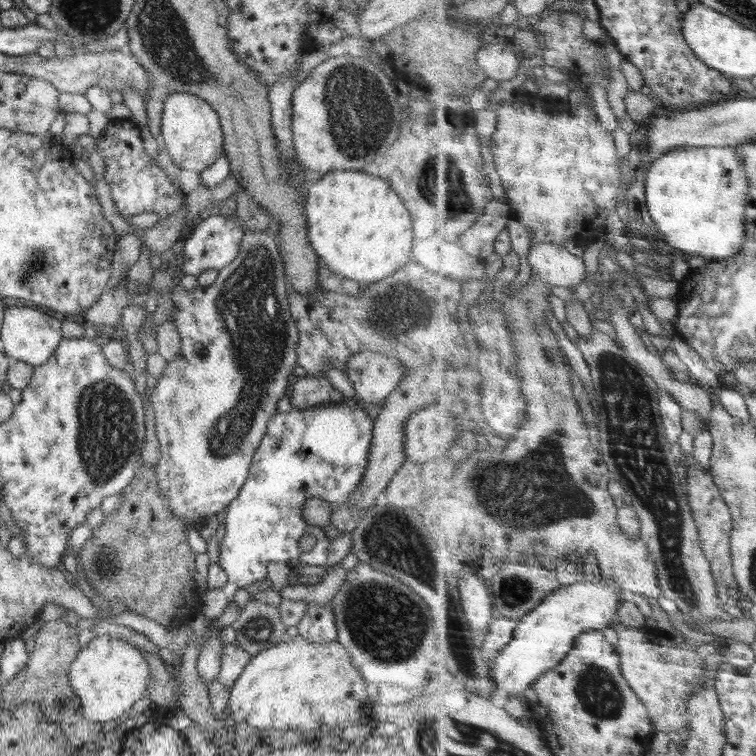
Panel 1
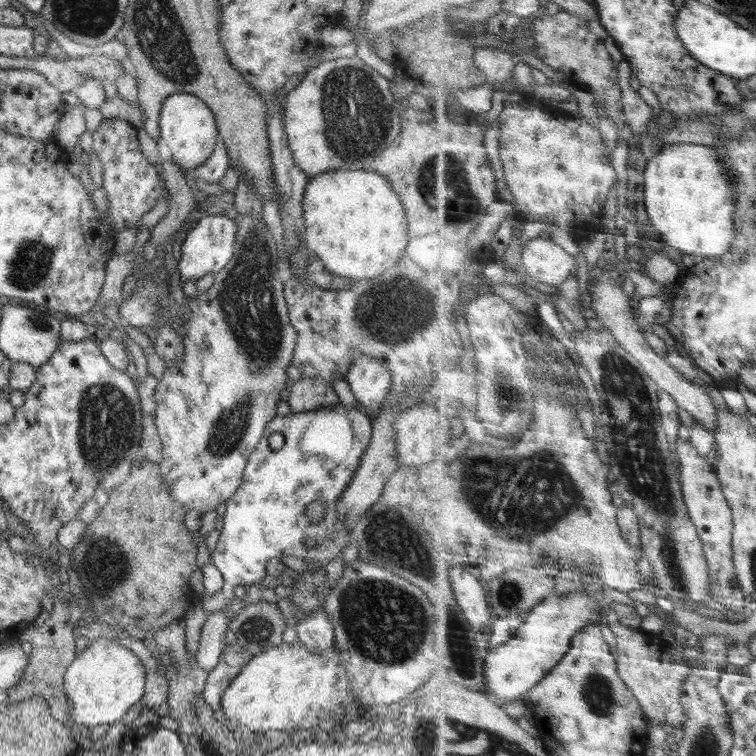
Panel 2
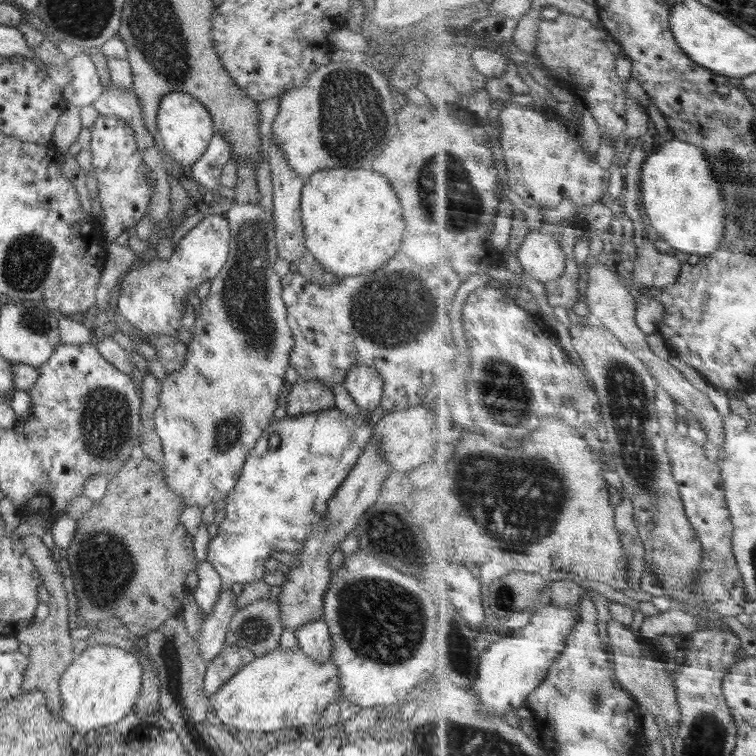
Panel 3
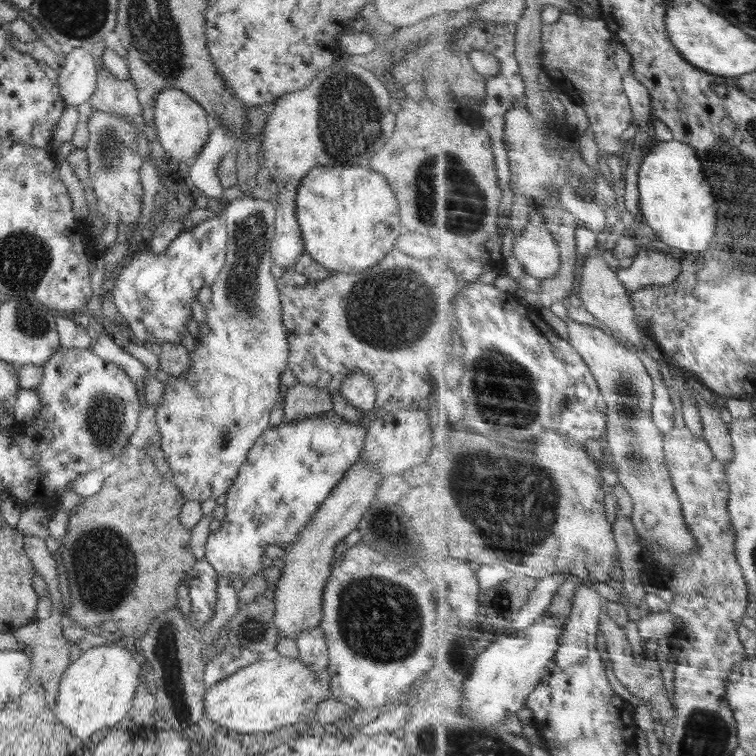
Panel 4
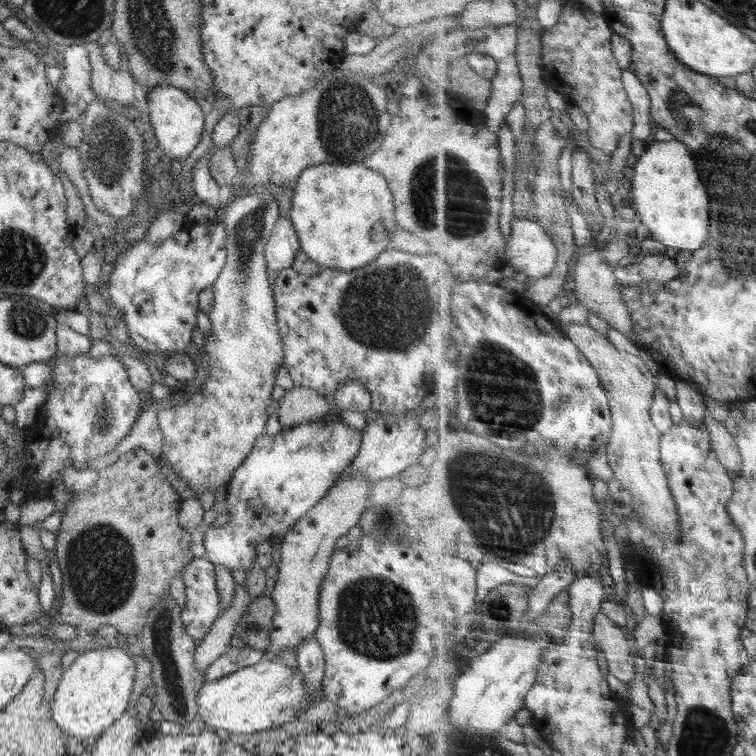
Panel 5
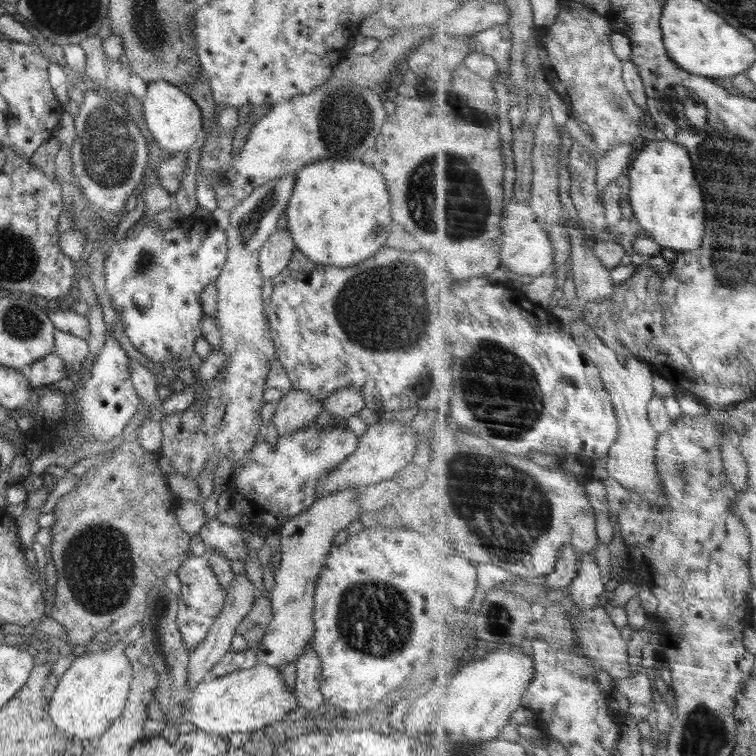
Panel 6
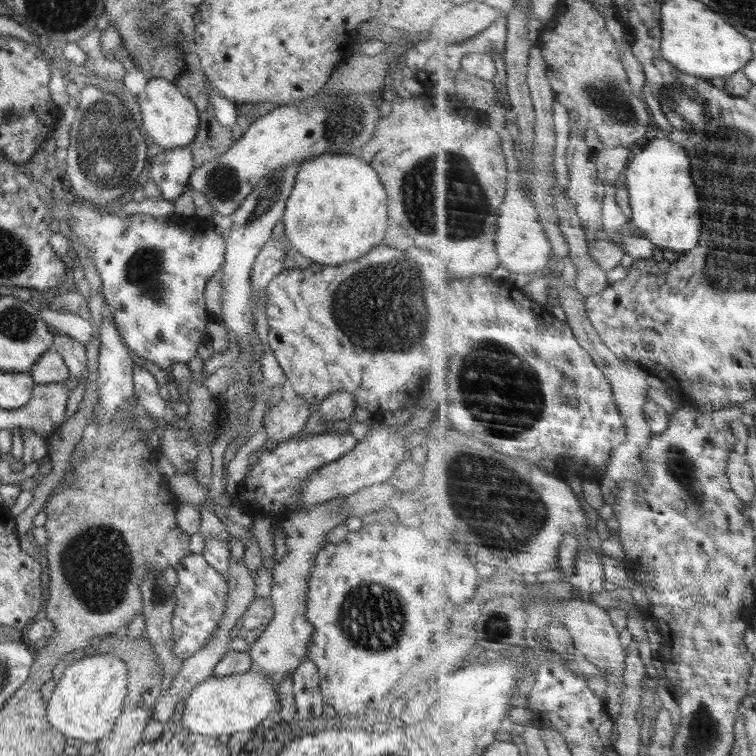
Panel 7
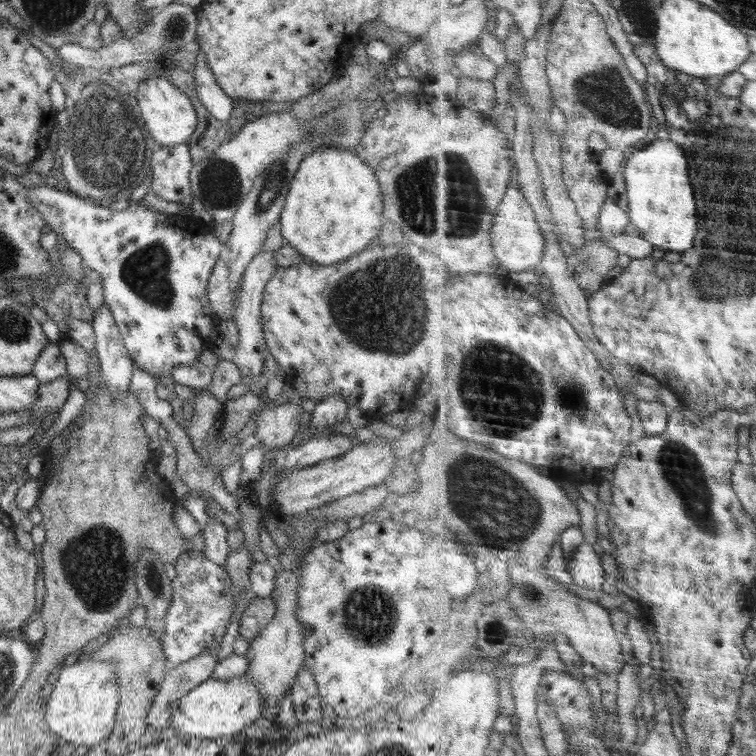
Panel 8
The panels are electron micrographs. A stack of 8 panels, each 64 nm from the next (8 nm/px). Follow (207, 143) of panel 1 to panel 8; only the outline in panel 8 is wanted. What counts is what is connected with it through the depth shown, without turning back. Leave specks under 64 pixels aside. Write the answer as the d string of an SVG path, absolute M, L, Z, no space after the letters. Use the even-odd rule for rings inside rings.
M150 76L149 79L142 81L133 93L137 98L146 128L157 146L187 144L197 125L197 114L192 100L186 94L166 77L156 76Z

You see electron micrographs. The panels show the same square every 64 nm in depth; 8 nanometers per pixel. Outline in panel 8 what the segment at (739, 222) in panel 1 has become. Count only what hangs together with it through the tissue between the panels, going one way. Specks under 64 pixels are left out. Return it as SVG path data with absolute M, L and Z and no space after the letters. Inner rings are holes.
M671 138L649 141L645 148L632 150L625 177L633 230L665 251L684 252L694 248L700 230L698 202L683 147Z

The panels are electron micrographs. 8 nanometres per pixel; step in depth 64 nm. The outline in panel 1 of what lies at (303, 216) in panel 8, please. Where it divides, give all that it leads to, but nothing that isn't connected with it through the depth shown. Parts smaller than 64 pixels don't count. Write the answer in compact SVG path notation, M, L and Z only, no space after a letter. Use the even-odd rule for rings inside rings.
M352 170L330 171L323 175L313 176L312 184L305 188L305 190L305 215L308 220L308 241L319 260L321 260L330 271L346 279L356 281L357 283L363 282L366 284L366 282L376 282L376 280L380 280L380 278L392 274L394 270L402 268L404 264L408 264L408 262L411 261L412 246L414 246L414 240L412 240L412 218L410 218L406 206L402 204L402 200L390 190L390 186L388 186L382 178L373 174L366 174L366 172L352 172Z

